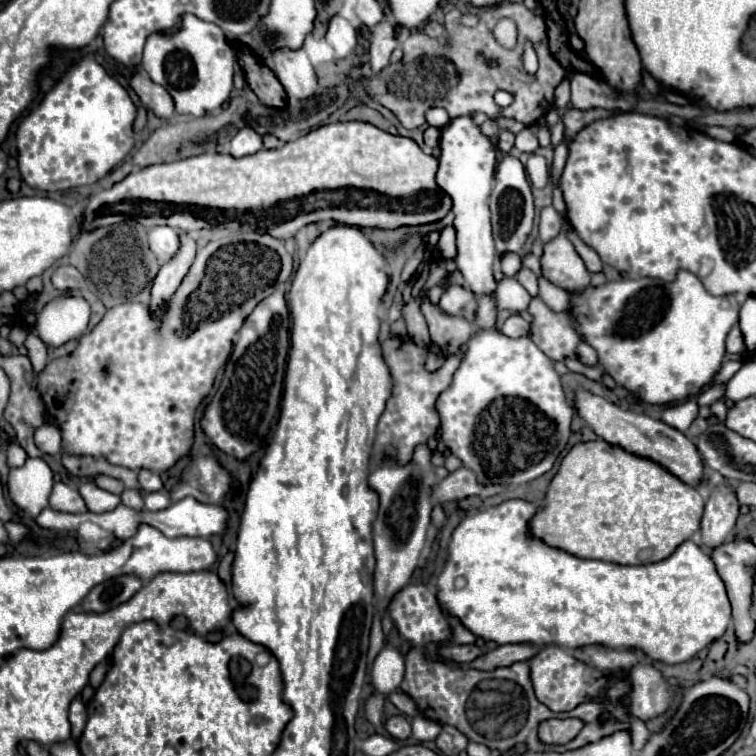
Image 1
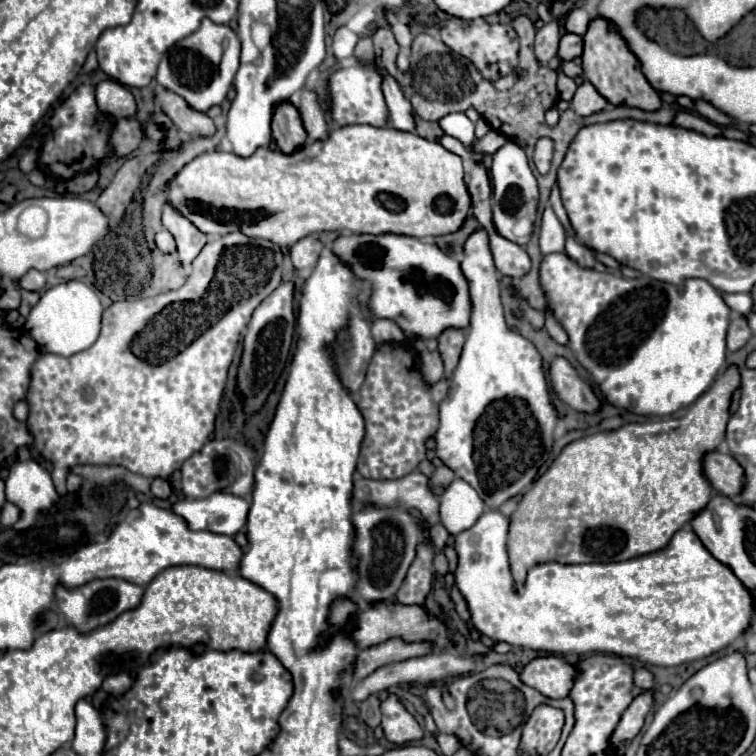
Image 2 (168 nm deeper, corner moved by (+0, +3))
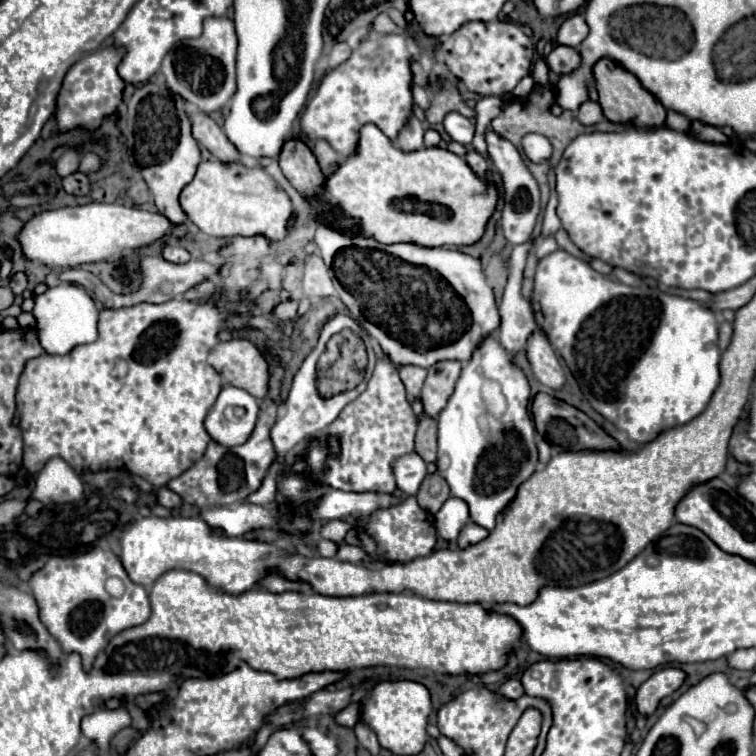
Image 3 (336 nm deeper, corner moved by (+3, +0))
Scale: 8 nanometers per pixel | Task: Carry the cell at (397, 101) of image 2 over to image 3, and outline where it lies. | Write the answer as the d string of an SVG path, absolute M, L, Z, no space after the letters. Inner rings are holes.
M409 116L409 120L407 120L407 124L401 128L395 144L397 144L401 150L405 150L405 152L423 148L423 126L421 126L419 118Z

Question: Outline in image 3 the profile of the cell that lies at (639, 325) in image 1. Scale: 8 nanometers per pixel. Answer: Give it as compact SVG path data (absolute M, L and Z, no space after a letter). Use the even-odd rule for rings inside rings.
M557 250L537 264L531 304L537 324L567 362L589 404L635 444L645 444L659 432L699 416L719 384L719 318L703 302L659 288L627 286L595 272L565 250Z

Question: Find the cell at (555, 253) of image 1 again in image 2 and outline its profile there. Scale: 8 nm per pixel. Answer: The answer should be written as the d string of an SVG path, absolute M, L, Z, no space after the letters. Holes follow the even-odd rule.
M572 235L566 237L566 255L572 257L572 259L574 259L578 265L582 265L582 267L594 267L594 263L596 263L594 251L588 249L586 245L578 243Z

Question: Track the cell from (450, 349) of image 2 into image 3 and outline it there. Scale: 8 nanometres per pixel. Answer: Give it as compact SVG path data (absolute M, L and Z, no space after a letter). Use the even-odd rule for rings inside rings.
M441 360L427 372L429 374L421 390L421 402L425 406L425 414L435 418L437 412L441 412L441 408L445 406L445 400L453 394L453 384L457 382L457 376L461 372L461 362Z

